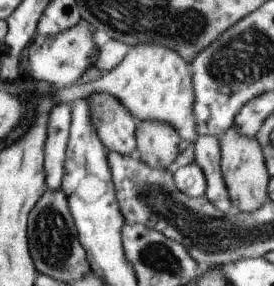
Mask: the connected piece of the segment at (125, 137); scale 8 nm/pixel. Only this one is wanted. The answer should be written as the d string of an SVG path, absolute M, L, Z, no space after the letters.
M108 94L90 96L90 118L98 132L100 142L108 152L138 158L136 152L138 122L116 98Z

